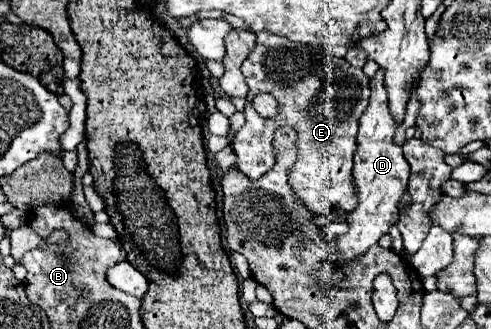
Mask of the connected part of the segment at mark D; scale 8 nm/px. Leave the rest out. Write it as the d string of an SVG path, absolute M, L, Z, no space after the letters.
M380 68L374 78L370 78L370 104L360 116L358 130L358 150L354 156L354 180L358 188L358 206L348 214L350 230L344 236L338 236L338 248L344 252L344 258L356 258L370 246L374 246L382 234L390 230L390 226L398 220L398 204L406 194L410 180L410 164L402 154L402 146L394 142L396 130L402 126L394 120L388 108L388 96L384 88L384 70Z

